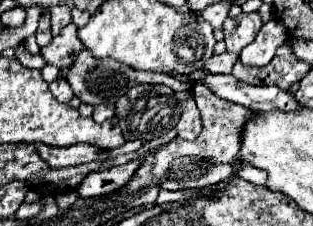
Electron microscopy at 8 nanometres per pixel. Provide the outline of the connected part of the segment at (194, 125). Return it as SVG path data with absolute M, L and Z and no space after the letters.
M186 93L186 105L182 105L182 107L184 107L182 119L176 125L178 137L182 137L182 139L196 139L198 131L202 129L202 121L200 121L200 113L196 109L194 97L190 93Z

